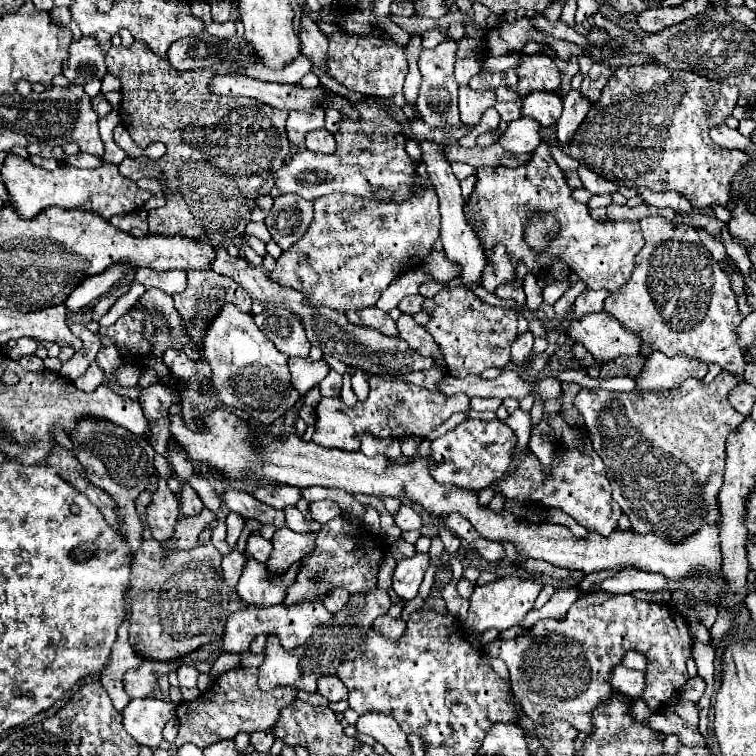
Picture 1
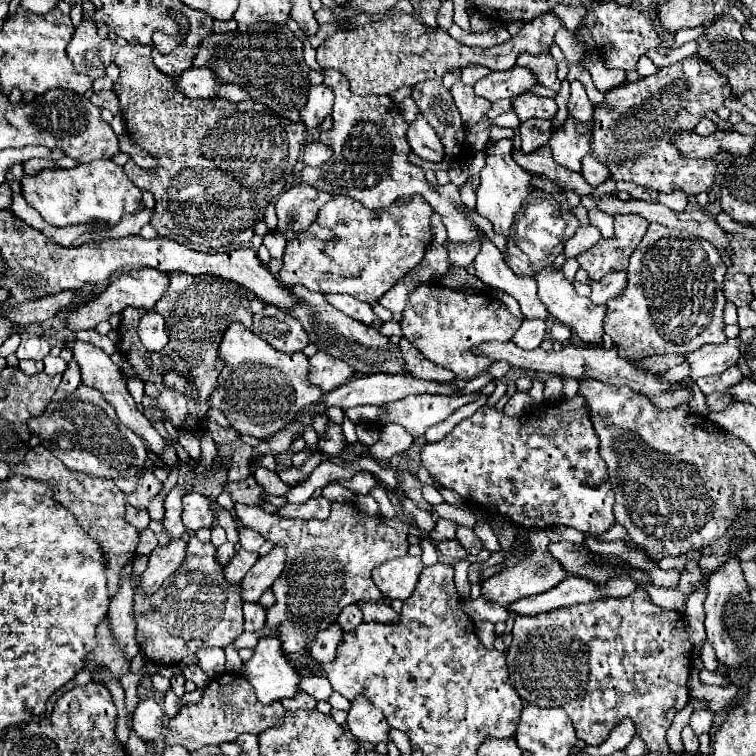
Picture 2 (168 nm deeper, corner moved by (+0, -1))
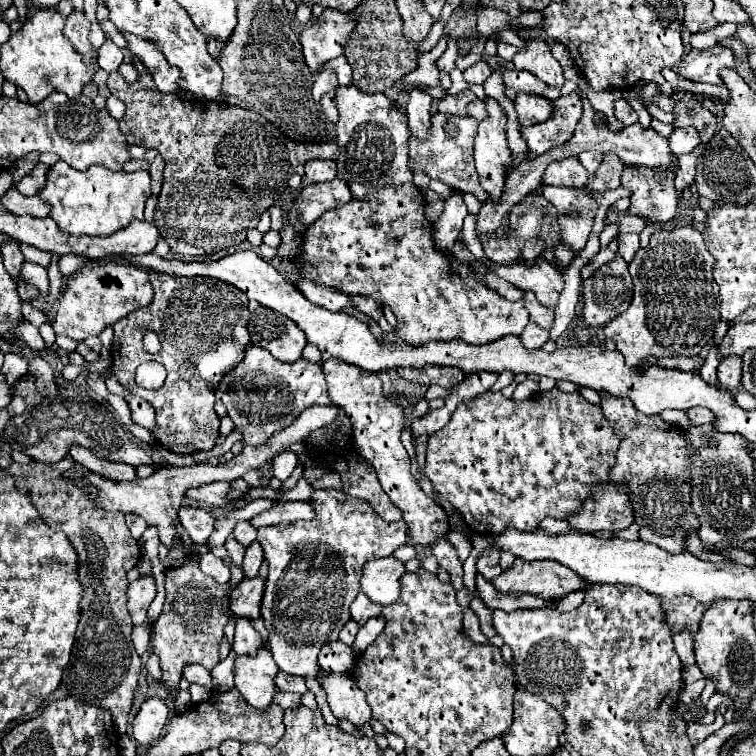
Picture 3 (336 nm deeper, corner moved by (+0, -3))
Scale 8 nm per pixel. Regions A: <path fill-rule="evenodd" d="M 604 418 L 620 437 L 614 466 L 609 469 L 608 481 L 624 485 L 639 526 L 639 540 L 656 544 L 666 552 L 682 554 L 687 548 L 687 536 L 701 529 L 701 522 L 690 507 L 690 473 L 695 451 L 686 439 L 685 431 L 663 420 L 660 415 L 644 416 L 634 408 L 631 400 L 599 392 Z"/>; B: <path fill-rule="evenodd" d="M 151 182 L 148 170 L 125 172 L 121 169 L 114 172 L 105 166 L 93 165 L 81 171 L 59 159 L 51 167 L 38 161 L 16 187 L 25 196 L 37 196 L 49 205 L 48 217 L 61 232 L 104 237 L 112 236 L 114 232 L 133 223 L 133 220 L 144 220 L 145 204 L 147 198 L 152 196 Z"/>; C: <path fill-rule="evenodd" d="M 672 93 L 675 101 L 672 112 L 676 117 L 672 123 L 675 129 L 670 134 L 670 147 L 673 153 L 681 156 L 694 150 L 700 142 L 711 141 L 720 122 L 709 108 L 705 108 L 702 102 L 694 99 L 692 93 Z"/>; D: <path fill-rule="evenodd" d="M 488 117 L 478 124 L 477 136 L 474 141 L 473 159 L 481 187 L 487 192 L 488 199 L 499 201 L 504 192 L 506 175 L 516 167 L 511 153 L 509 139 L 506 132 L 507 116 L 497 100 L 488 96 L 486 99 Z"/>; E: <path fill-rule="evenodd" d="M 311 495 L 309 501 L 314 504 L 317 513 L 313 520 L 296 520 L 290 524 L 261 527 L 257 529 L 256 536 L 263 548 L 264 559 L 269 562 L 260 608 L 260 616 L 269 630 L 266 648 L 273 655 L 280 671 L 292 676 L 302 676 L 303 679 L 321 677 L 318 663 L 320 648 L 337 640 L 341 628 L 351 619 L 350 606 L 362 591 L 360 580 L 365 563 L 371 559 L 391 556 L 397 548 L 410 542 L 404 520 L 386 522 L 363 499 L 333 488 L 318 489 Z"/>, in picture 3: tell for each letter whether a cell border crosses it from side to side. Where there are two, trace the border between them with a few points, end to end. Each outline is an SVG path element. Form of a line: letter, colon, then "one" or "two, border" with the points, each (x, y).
A: one
B: two, border (50, 167), (45, 175), (45, 181), (36, 195)
C: two, border (675, 127), (693, 127), (702, 141)
D: one
E: one

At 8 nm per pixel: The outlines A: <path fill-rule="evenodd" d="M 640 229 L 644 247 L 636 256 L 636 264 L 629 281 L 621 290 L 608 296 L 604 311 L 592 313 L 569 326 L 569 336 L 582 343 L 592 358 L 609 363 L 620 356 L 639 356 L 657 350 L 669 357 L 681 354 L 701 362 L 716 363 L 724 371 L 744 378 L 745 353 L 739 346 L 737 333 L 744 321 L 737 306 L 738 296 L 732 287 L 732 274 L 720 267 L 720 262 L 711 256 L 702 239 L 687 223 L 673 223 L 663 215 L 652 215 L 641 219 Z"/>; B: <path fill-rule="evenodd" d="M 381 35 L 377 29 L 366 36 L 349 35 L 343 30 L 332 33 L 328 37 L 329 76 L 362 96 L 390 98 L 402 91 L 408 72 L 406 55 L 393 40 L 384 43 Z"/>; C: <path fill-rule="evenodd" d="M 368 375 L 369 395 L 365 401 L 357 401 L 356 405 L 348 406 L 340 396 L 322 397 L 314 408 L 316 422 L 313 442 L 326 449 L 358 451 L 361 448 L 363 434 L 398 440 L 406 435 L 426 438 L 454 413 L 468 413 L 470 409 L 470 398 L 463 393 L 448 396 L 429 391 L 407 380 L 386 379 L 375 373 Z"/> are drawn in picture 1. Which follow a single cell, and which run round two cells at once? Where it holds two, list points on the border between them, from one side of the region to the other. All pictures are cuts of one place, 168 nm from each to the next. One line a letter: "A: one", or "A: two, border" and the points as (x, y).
A: two, border (604, 309), (639, 337), (643, 352)
B: one
C: one

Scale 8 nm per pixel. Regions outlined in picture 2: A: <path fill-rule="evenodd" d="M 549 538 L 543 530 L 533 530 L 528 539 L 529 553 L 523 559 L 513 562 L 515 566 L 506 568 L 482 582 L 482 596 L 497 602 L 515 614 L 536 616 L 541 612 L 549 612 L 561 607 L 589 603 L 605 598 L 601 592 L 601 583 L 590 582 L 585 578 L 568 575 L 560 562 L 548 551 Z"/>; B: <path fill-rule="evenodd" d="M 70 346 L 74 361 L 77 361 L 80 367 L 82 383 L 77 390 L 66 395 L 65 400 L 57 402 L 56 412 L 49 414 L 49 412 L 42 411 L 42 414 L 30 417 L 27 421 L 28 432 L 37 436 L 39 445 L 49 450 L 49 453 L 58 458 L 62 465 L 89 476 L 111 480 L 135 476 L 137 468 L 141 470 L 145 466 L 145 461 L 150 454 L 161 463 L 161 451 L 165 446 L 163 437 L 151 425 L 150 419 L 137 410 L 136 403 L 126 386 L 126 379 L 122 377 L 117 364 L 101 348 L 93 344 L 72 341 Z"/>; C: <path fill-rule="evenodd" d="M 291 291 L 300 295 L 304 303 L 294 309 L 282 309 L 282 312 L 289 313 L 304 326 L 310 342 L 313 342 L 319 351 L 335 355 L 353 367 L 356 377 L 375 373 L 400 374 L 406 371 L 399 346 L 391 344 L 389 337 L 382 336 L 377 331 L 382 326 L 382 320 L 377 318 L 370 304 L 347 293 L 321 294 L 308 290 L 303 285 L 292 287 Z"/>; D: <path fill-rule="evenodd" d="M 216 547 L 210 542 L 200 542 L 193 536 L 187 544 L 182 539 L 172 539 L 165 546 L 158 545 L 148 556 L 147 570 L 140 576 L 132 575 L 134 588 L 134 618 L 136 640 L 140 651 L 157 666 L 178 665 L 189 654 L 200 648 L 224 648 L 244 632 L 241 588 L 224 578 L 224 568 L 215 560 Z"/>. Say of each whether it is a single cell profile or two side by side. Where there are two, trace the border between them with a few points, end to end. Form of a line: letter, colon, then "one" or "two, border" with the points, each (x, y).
A: two, border (568, 575), (546, 591), (520, 597), (505, 606)
B: two, border (81, 383), (95, 388), (111, 404), (116, 415), (143, 441), (149, 454)
C: two, border (322, 294), (325, 300), (342, 313), (377, 329)
D: two, border (187, 544), (184, 547), (184, 557), (157, 591), (143, 594), (137, 584), (139, 576)

